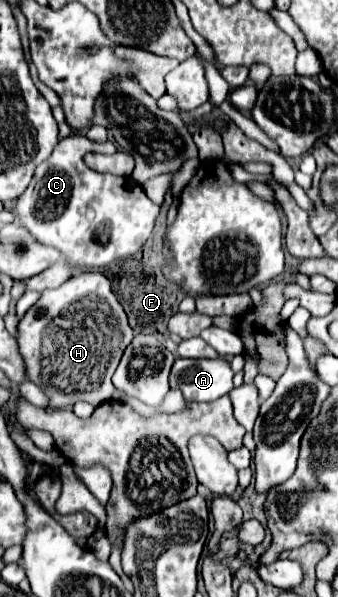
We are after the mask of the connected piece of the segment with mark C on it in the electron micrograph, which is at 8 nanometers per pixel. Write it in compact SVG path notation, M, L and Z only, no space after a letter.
M80 133L62 137L54 147L52 155L36 167L30 187L16 199L16 221L24 225L40 243L56 247L74 269L94 271L106 267L116 259L126 259L136 251L140 251L154 229L154 221L160 213L160 205L152 203L144 195L142 185L138 185L134 179L92 171L84 163L84 155L88 151L116 151L116 145L110 141L94 143Z

